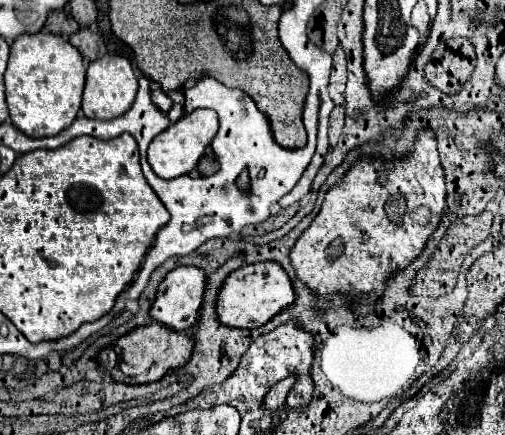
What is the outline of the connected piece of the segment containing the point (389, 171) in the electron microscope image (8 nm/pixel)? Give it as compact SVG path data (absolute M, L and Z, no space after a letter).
M420 130L416 136L416 148L408 156L408 160L394 164L384 163L378 158L358 160L356 166L352 166L350 172L326 192L322 210L296 240L290 252L290 264L294 266L298 280L302 280L312 292L316 292L322 302L328 302L336 294L340 294L354 314L372 314L376 302L384 294L388 280L408 268L408 264L412 264L412 260L416 260L420 252L424 252L424 244L430 240L432 232L442 220L444 204L446 182L436 150L436 138L432 130Z

